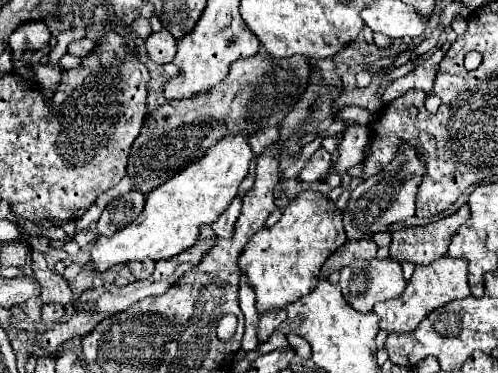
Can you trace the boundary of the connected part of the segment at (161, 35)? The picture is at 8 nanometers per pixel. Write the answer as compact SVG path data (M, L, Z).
M165 28L161 32L153 32L145 40L145 46L155 64L167 64L167 62L173 62L175 58L175 38L167 34Z

